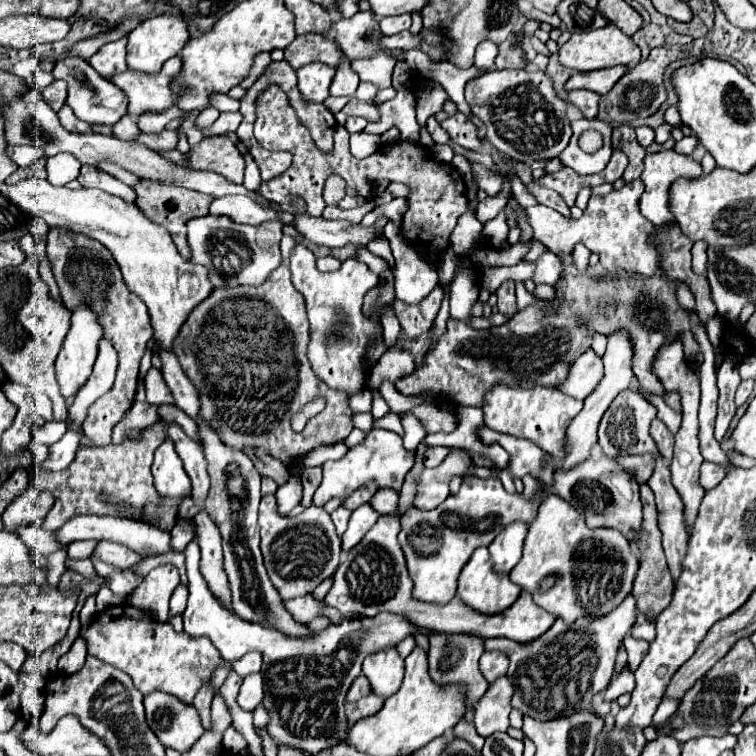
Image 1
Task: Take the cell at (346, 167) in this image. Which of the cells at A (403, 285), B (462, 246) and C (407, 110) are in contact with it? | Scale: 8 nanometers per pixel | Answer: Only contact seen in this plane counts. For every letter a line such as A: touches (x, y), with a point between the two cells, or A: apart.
A: touches (411, 242)
B: touches (456, 223)
C: touches (407, 141)

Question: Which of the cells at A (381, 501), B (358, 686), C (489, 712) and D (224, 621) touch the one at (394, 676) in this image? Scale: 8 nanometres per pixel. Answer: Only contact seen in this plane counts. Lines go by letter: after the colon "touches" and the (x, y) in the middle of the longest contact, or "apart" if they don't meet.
A: apart
B: touches (367, 680)
C: apart
D: touches (374, 652)

